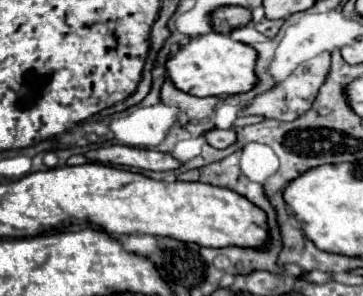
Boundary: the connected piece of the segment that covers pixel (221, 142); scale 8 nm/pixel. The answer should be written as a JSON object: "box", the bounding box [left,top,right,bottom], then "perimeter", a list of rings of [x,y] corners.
{"box":[204,129,236,149],"perimeter":[[[210,129],[204,133],[204,139],[216,147],[216,149],[226,149],[228,145],[232,145],[236,141],[236,133],[232,129],[222,131],[222,129]]]}

